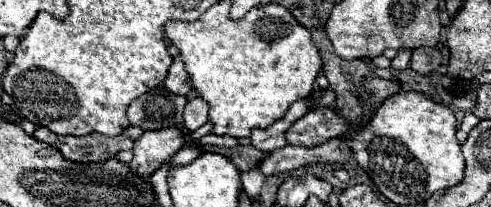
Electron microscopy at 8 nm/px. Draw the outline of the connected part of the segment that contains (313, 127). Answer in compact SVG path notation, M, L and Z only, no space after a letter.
M315 108L299 118L287 132L287 144L313 148L331 138L341 136L347 130L347 122L333 108Z

